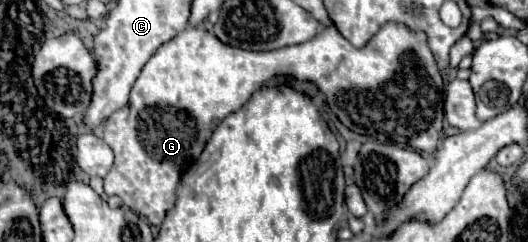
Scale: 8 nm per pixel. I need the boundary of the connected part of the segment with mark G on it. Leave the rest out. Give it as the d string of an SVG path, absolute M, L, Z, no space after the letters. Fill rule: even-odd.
M390 22L370 40L368 46L354 48L332 24L310 42L270 52L248 52L222 44L208 30L186 28L156 50L156 54L146 62L138 80L134 82L128 106L114 112L106 120L104 142L114 150L114 166L104 178L104 192L108 196L120 196L130 210L134 210L138 216L144 216L152 226L160 226L166 212L176 202L176 186L180 182L182 170L198 160L216 124L228 114L240 110L262 84L272 80L274 76L288 74L296 80L312 80L326 94L326 102L340 118L340 122L356 134L368 134L378 142L390 142L400 148L420 150L426 154L432 154L438 148L444 118L444 84L434 56L426 46L424 32L410 32L404 26ZM192 118L196 122L198 136L192 136Z

